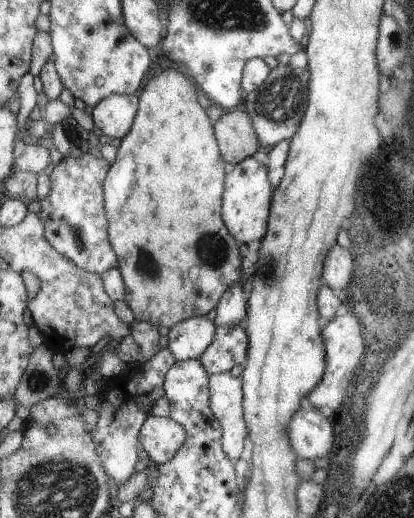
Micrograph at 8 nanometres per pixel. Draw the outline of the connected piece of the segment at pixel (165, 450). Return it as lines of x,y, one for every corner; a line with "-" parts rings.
149,415
138,436
139,444
156,465
172,458
185,442
185,429
170,417

